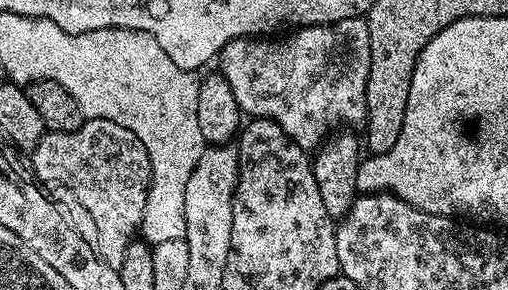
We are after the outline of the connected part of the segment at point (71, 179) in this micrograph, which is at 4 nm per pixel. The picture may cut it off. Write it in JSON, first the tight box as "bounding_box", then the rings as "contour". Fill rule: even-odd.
{"bounding_box":[32,117,150,269],"contour":[[[92,117],[83,120],[76,131],[47,131],[32,151],[32,168],[39,181],[70,189],[80,199],[96,223],[102,257],[114,269],[121,269],[124,251],[139,232],[150,190],[150,156],[144,143],[128,127]]]}

